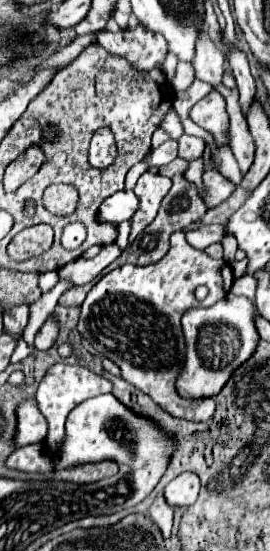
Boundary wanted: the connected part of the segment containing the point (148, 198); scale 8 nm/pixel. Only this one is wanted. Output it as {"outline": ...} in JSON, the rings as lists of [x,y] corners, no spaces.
{"outline":[[[148,171],[138,179],[134,191],[140,198],[140,212],[136,212],[132,218],[130,242],[156,218],[160,202],[166,196],[166,192],[170,190],[170,186],[172,186],[172,180]]]}

